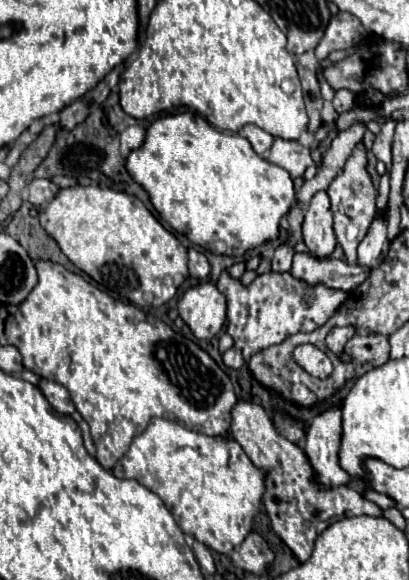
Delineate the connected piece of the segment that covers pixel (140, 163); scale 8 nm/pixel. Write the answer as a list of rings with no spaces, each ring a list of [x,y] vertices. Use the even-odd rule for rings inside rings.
[[[180,112],[180,114],[166,114],[166,116],[160,116],[156,118],[148,128],[146,128],[146,138],[144,138],[144,144],[136,150],[132,150],[128,156],[126,156],[126,170],[128,174],[132,176],[134,182],[138,182],[150,196],[150,202],[154,206],[154,210],[158,212],[158,216],[162,220],[166,220],[176,232],[184,234],[190,242],[206,248],[208,252],[214,252],[214,254],[226,254],[226,256],[242,256],[246,250],[252,250],[256,246],[260,246],[262,242],[266,240],[274,240],[278,236],[278,222],[280,218],[290,210],[290,206],[294,204],[294,186],[292,186],[292,180],[288,176],[288,172],[284,172],[284,168],[276,166],[276,164],[270,164],[266,160],[262,160],[250,146],[250,142],[246,138],[242,138],[238,133],[223,134],[212,128],[200,114],[194,114],[194,112]]]

